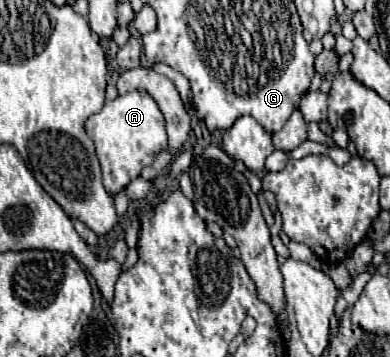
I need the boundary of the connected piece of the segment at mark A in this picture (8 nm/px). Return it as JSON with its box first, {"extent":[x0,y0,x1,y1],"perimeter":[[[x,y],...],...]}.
{"extent":[86,91,168,195],"perimeter":[[[130,91],[104,103],[102,111],[86,121],[86,133],[94,141],[102,169],[102,183],[110,195],[126,189],[144,167],[154,163],[158,153],[168,149],[164,115],[146,91]]]}

